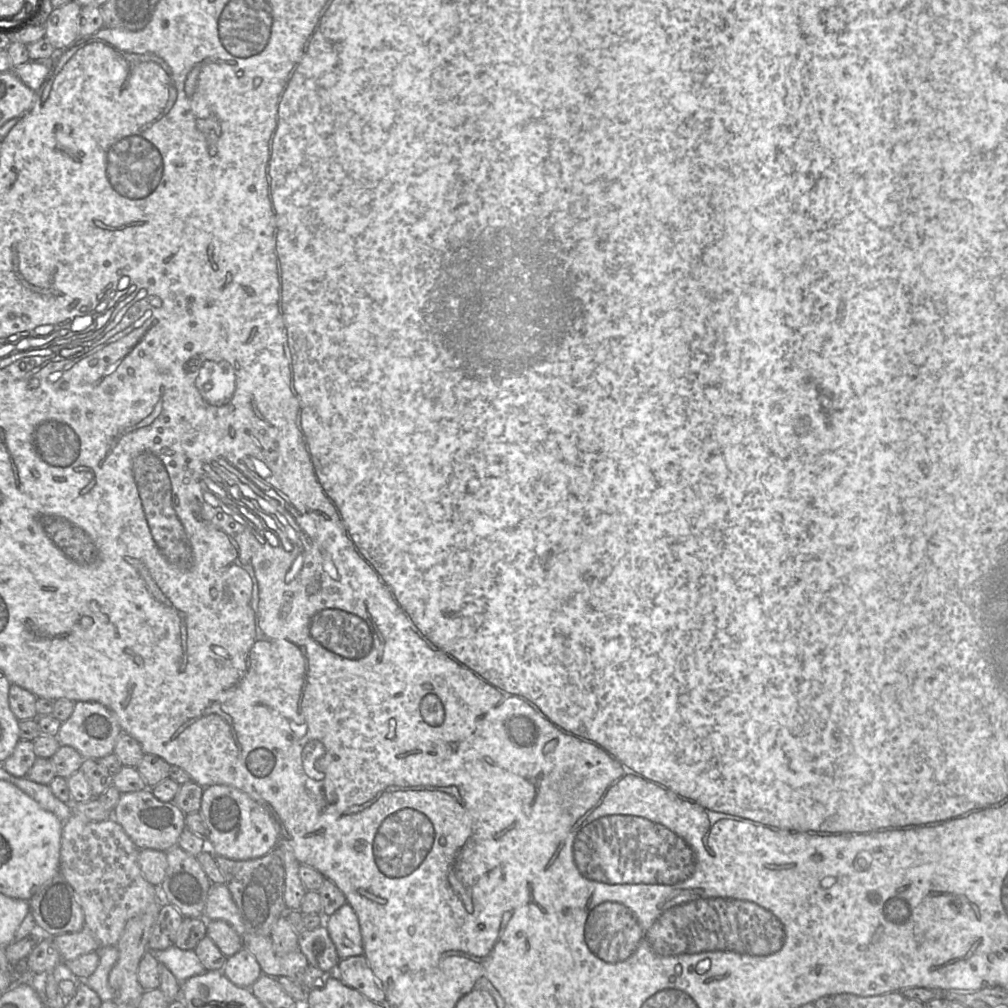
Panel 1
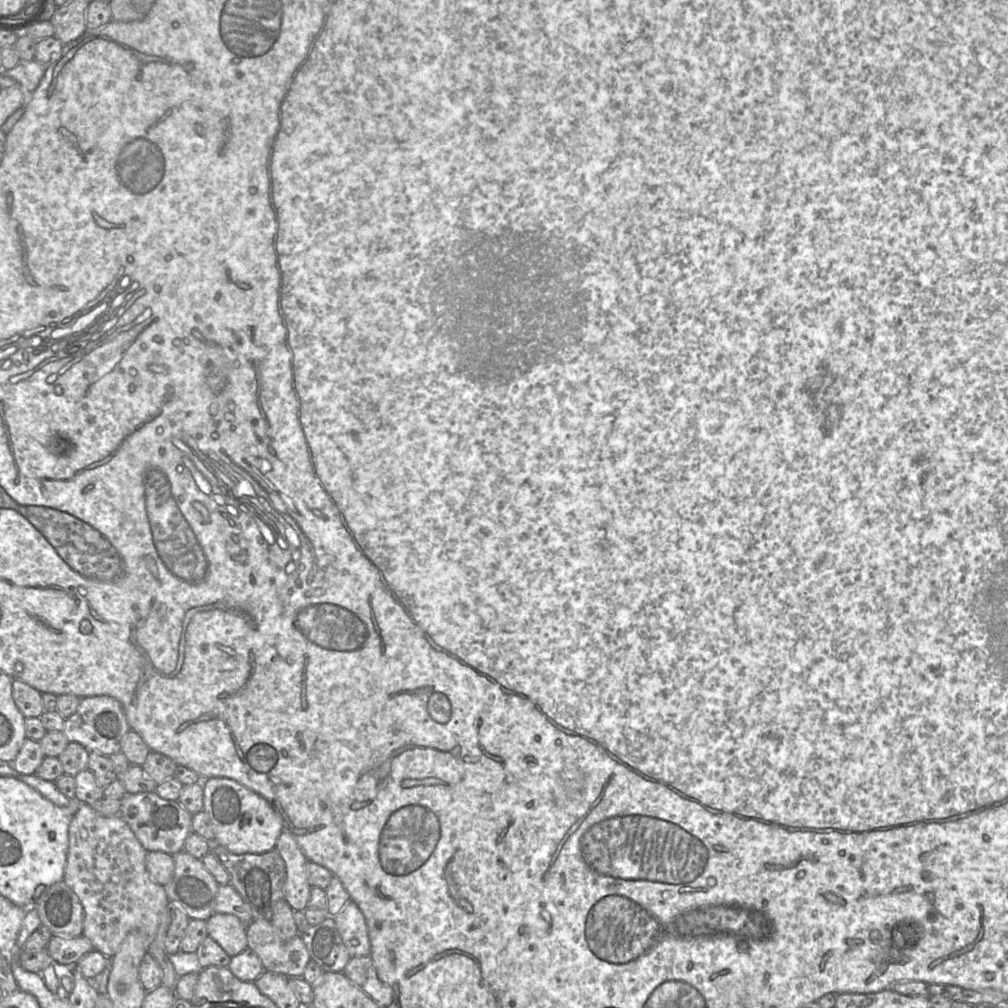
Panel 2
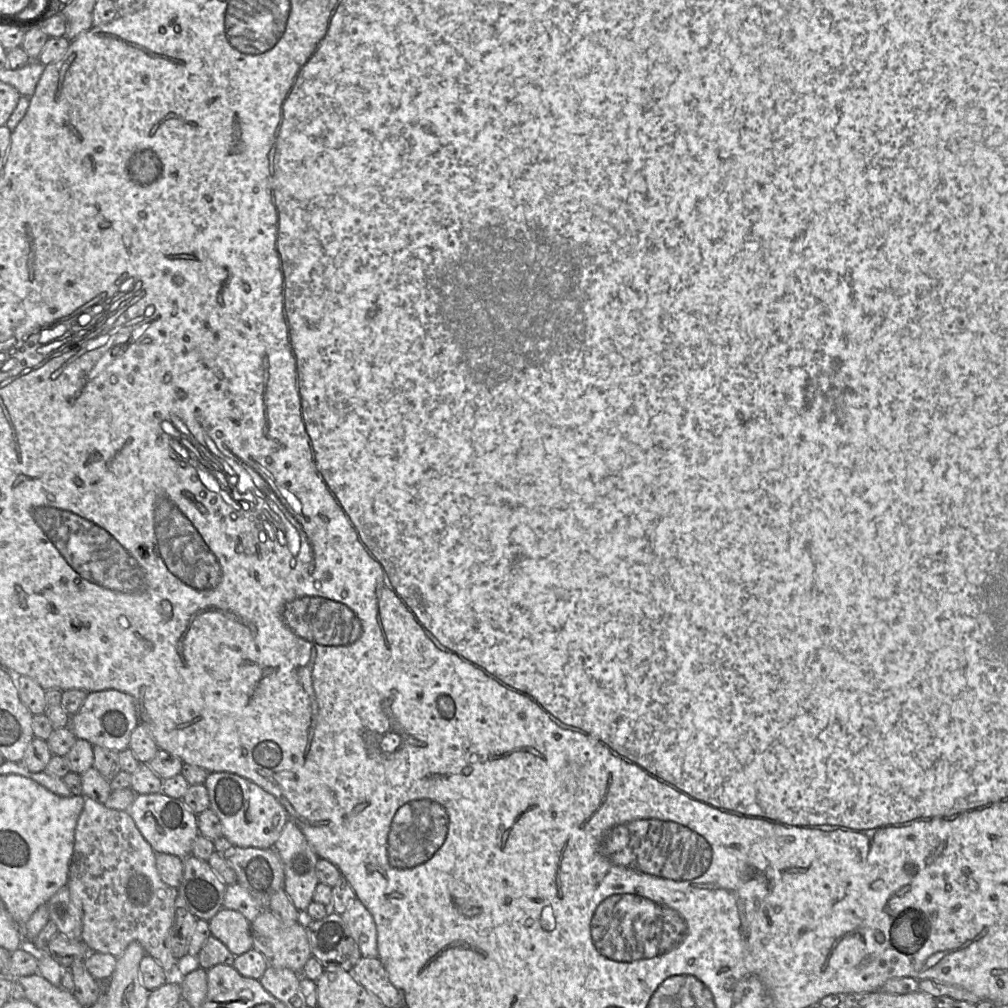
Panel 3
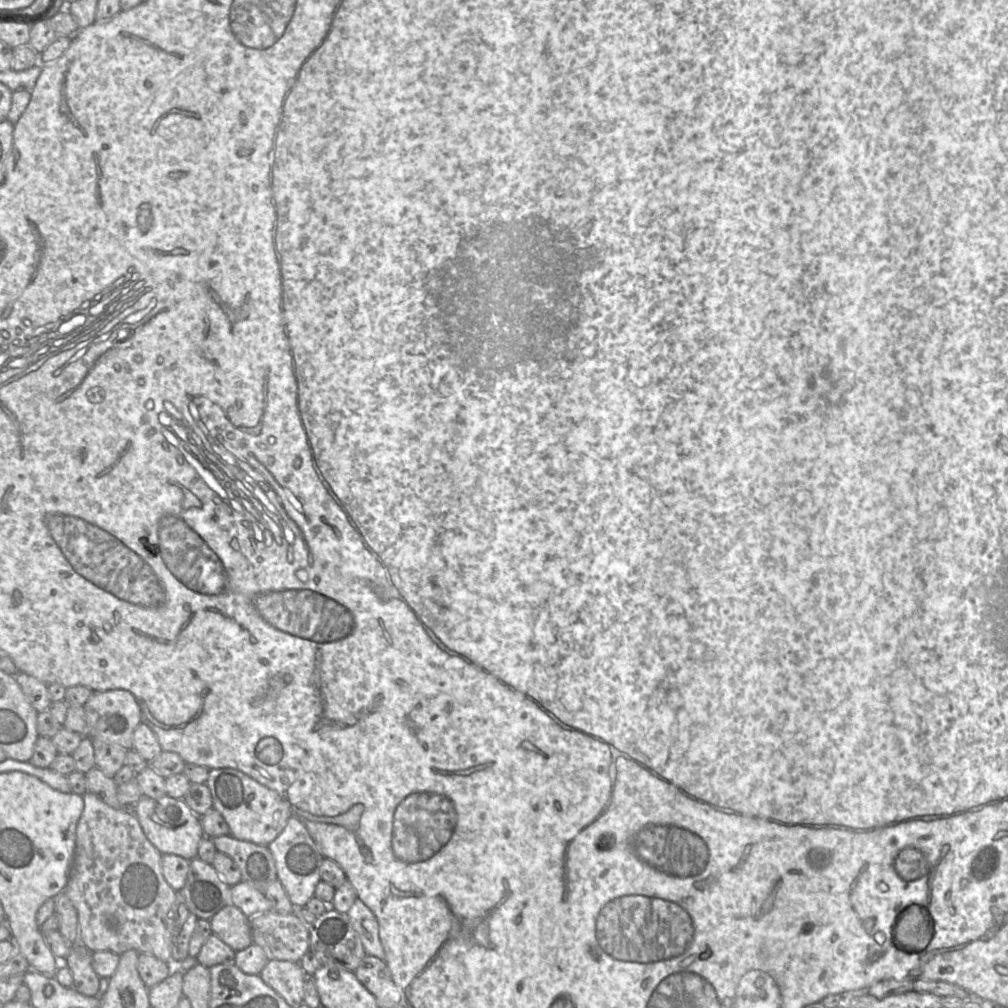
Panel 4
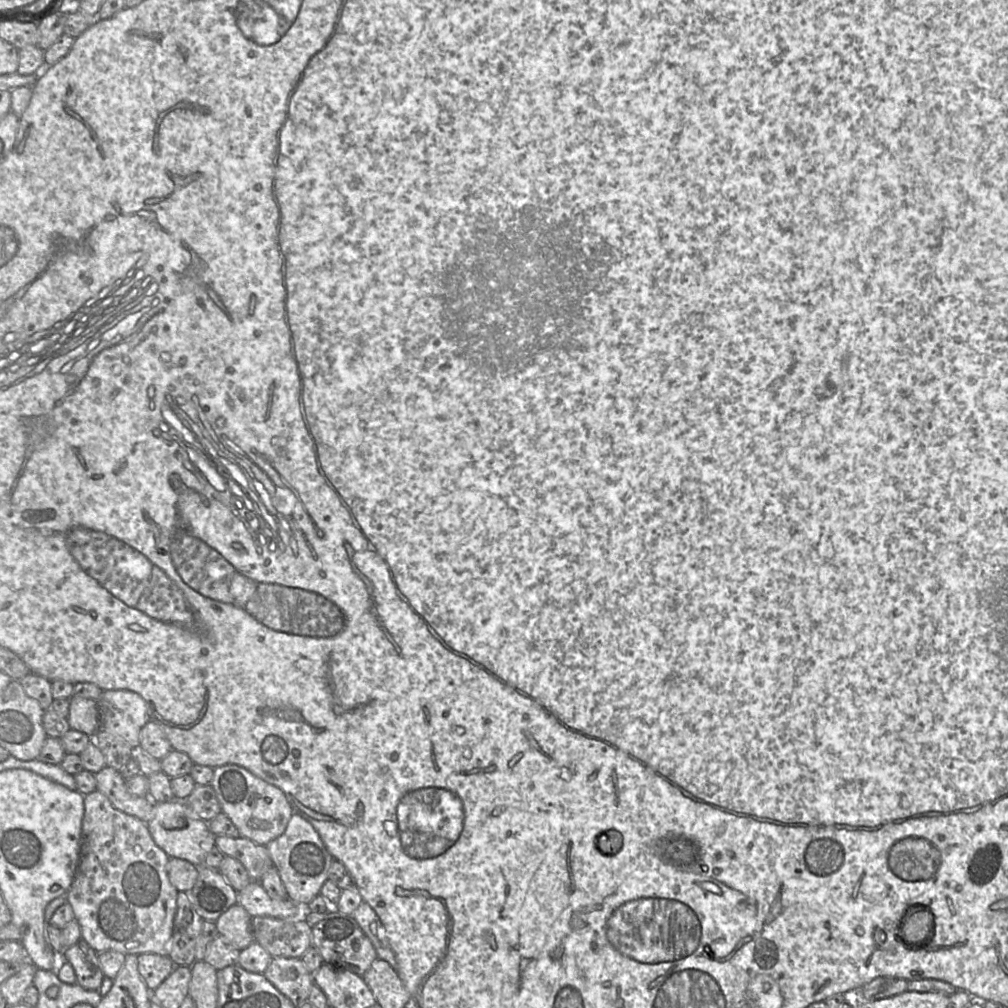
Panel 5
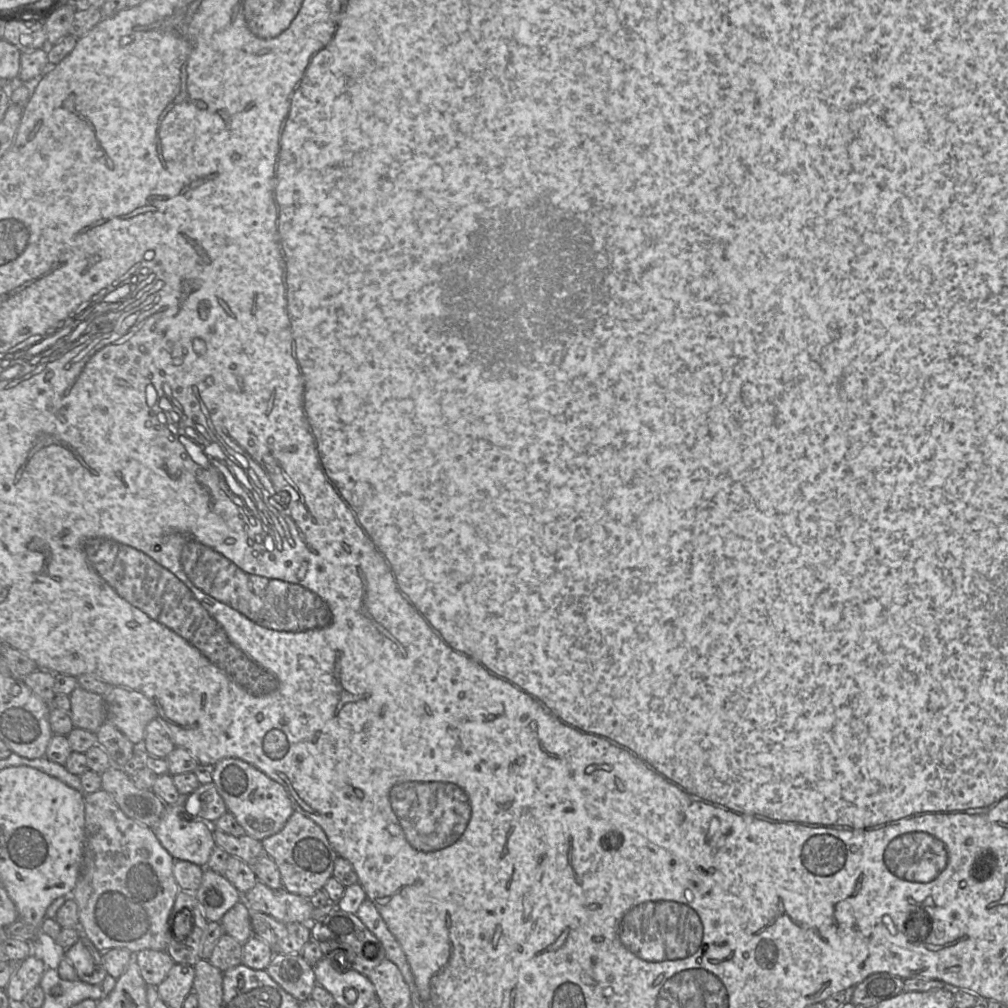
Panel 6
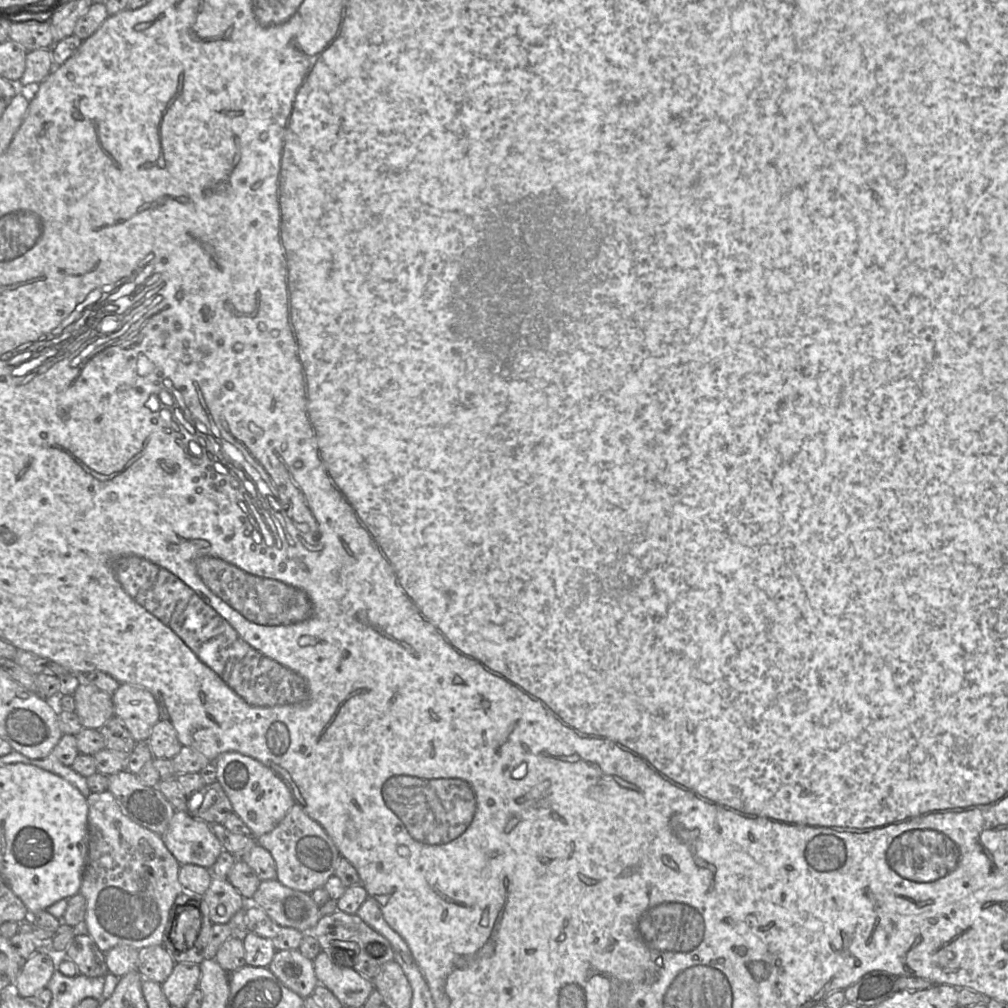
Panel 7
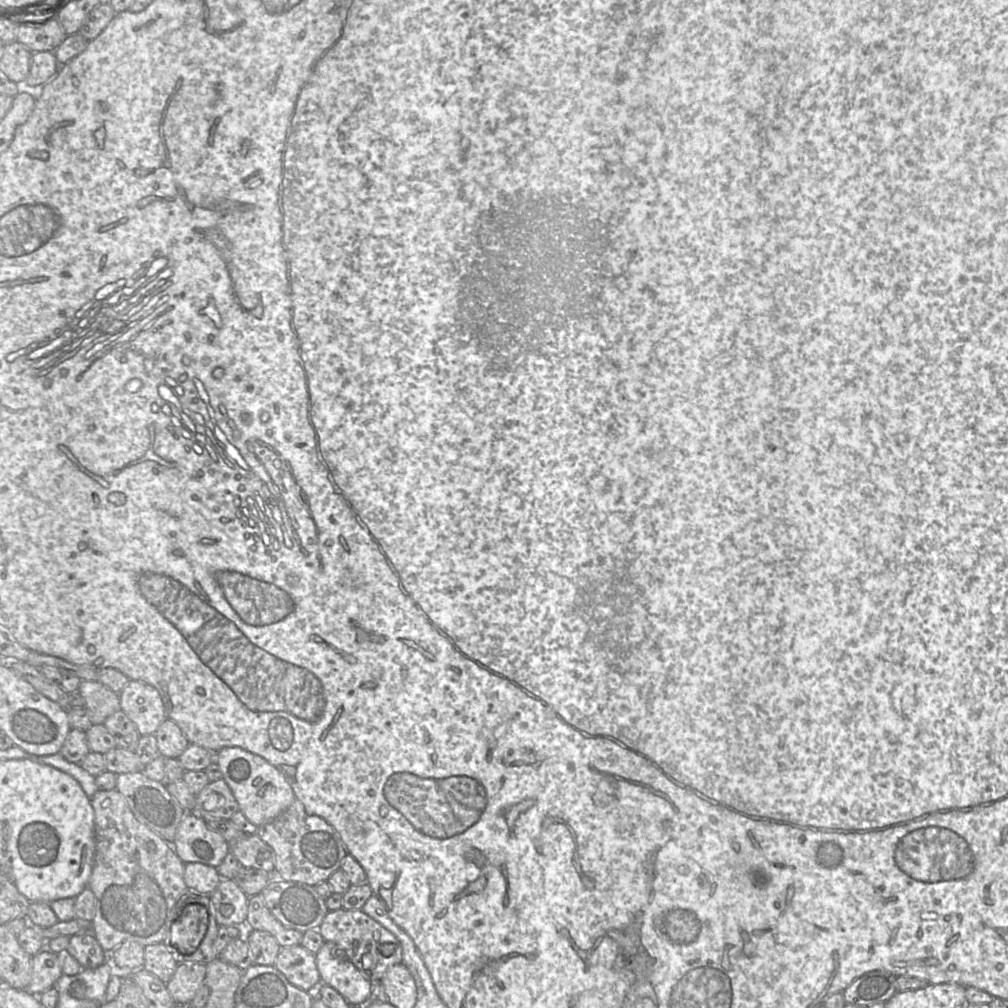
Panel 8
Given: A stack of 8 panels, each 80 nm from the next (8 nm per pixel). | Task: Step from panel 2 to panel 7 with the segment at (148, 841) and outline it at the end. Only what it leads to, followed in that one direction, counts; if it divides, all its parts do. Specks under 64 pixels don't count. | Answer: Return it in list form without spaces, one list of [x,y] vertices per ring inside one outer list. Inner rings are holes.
[[[185,811],[175,812],[168,829],[161,837],[181,865],[193,864],[208,869],[223,851],[210,824],[191,817]]]

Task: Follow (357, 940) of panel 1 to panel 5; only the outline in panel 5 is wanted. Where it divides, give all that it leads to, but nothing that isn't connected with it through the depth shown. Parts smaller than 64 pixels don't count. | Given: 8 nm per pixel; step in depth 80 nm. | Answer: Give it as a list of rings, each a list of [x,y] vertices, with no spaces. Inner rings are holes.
[[[363,900],[351,915],[371,941],[377,957],[388,962],[396,970],[395,954],[390,947],[386,930],[373,908]]]

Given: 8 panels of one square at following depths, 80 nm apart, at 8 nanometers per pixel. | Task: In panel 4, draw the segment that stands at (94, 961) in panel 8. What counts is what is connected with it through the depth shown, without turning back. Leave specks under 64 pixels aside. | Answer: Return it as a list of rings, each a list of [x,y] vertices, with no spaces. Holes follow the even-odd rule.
[[[81,943],[71,945],[66,961],[74,979],[74,989],[82,995],[98,997],[100,977],[92,967],[92,952]]]

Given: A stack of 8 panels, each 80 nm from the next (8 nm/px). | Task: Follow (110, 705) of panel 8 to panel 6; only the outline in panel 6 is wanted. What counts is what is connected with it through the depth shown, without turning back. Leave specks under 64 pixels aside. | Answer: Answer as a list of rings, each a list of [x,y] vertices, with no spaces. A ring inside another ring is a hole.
[[[77,686],[69,695],[70,715],[74,727],[96,733],[107,721],[104,696]]]

